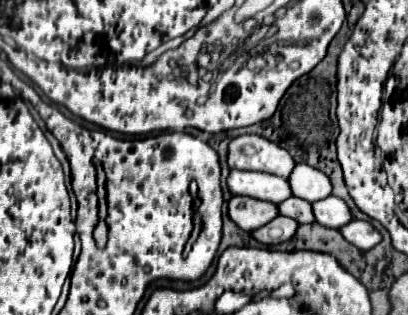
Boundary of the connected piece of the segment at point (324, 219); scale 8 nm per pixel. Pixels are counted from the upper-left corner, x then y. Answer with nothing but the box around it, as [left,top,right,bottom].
[313,196,353,228]

